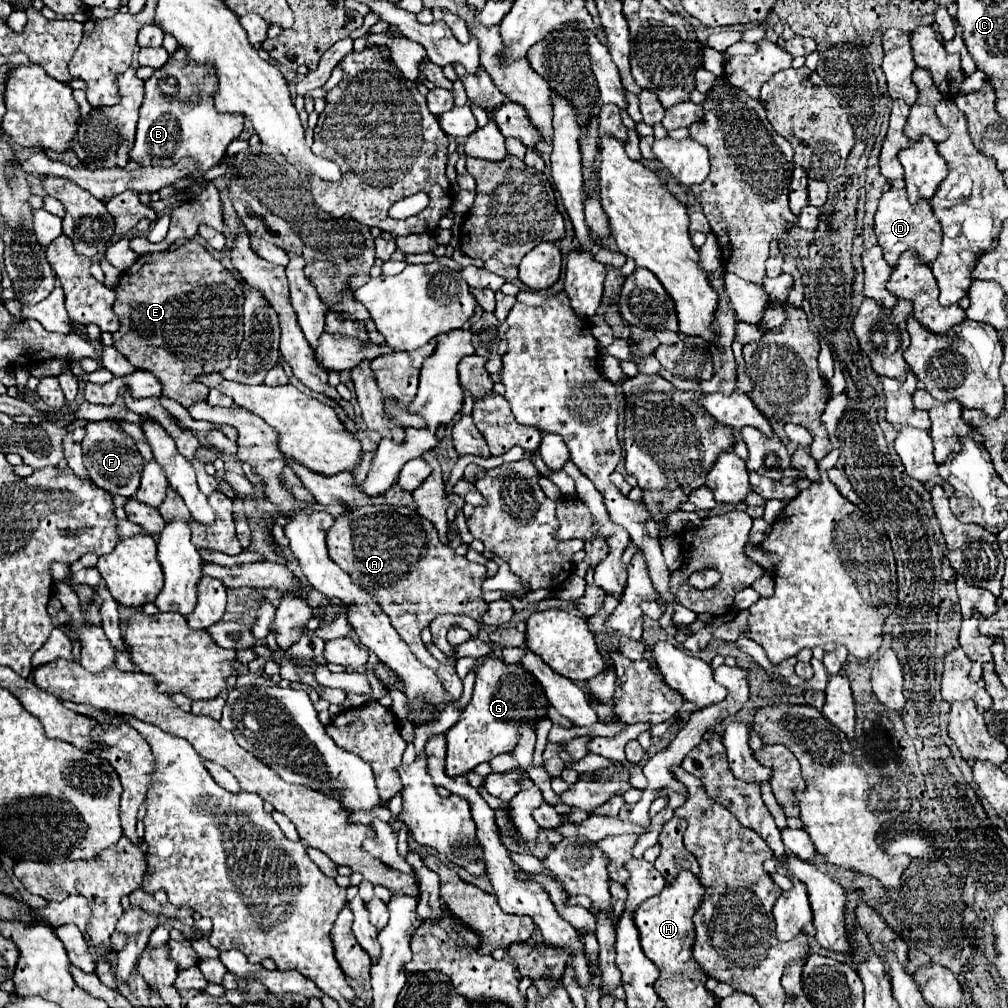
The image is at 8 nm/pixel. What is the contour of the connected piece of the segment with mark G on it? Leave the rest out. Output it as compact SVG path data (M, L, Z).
M483 658L475 668L477 680L473 698L461 712L459 722L447 732L447 776L465 776L481 762L511 752L519 740L519 728L527 722L535 724L541 714L547 714L547 698L537 680L523 670L521 664L505 664L501 658Z

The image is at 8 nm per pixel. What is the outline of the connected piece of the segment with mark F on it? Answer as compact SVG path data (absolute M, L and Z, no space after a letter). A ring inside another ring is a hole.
M115 420L89 422L85 430L87 430L87 438L83 438L81 444L83 444L83 460L89 478L99 488L105 488L111 494L121 494L131 498L139 488L141 470L143 470L143 458L135 446L135 440L127 436Z

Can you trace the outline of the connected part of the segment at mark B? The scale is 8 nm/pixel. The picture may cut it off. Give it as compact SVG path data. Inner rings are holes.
M177 48L167 64L153 72L145 82L145 102L139 110L137 138L131 150L131 160L139 166L171 166L183 156L191 156L201 164L201 174L217 166L225 156L227 146L243 130L241 114L219 114L213 104L213 88L217 76L205 64L193 64L185 56L185 48Z

